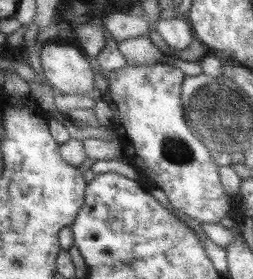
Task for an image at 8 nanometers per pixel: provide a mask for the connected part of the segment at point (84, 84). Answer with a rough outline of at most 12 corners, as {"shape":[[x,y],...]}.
{"shape":[[46,42],[39,48],[44,79],[58,94],[94,87],[82,49]]}

